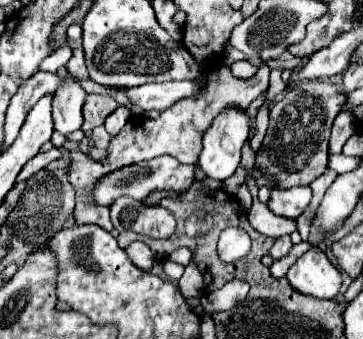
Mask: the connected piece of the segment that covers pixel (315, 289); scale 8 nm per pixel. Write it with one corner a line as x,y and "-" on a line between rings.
317,246
307,250
287,272
291,288
305,296
331,300
341,288
341,272

